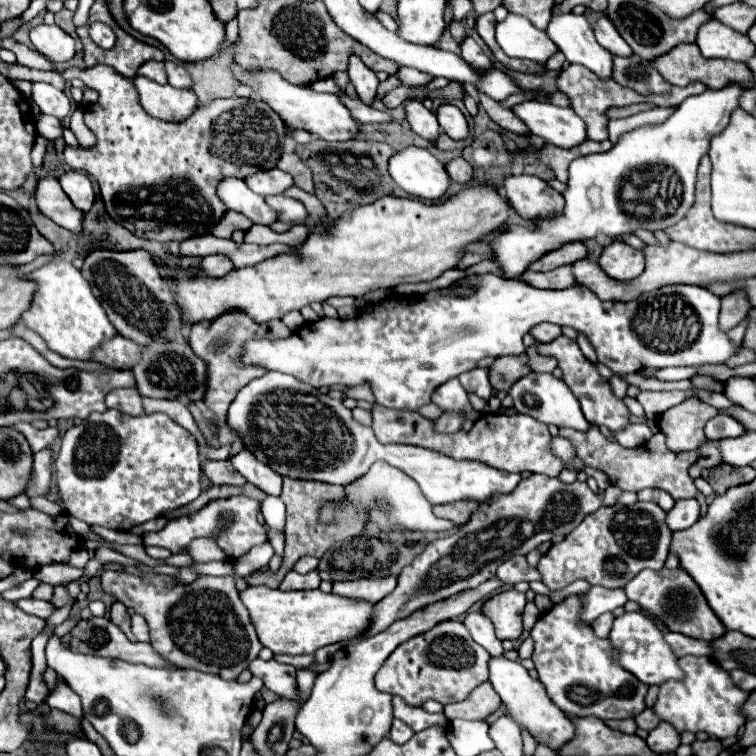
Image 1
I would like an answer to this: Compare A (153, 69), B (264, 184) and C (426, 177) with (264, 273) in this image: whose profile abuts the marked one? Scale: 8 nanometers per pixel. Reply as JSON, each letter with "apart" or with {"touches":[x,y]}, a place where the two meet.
{"A":"apart","B":"apart","C":{"touches":[417,198]}}

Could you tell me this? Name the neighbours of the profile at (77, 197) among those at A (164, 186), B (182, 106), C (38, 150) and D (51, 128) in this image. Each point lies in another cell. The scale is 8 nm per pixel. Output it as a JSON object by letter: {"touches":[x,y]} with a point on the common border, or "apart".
{"A":{"touches":[81,172]},"B":"apart","C":"apart","D":"apart"}

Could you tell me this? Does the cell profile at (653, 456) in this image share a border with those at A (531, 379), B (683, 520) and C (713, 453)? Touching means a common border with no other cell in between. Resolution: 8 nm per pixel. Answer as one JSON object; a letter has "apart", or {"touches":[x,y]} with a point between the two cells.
{"A":{"touches":[575,429]},"B":{"touches":[686,498]},"C":{"touches":[691,465]}}

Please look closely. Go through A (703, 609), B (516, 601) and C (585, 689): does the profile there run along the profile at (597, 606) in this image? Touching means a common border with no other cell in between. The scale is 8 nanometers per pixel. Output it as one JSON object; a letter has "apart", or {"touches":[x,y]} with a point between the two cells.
{"A":{"touches":[625,594]},"B":"apart","C":{"touches":[581,611]}}

